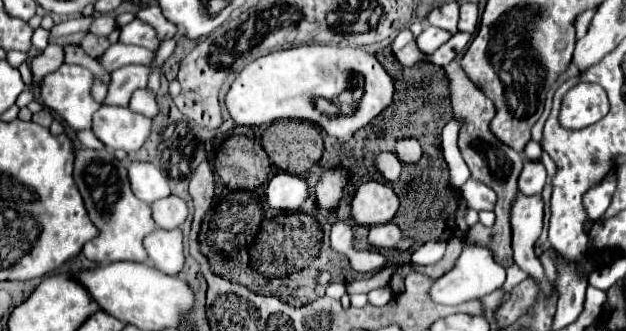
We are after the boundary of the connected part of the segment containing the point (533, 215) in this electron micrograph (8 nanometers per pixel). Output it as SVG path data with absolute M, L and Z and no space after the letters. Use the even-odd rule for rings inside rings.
M517 193L511 203L511 231L513 231L513 257L515 263L529 273L535 281L539 281L539 287L543 293L551 289L551 285L545 279L543 267L533 251L535 241L541 235L543 227L543 199L541 195L525 195Z

